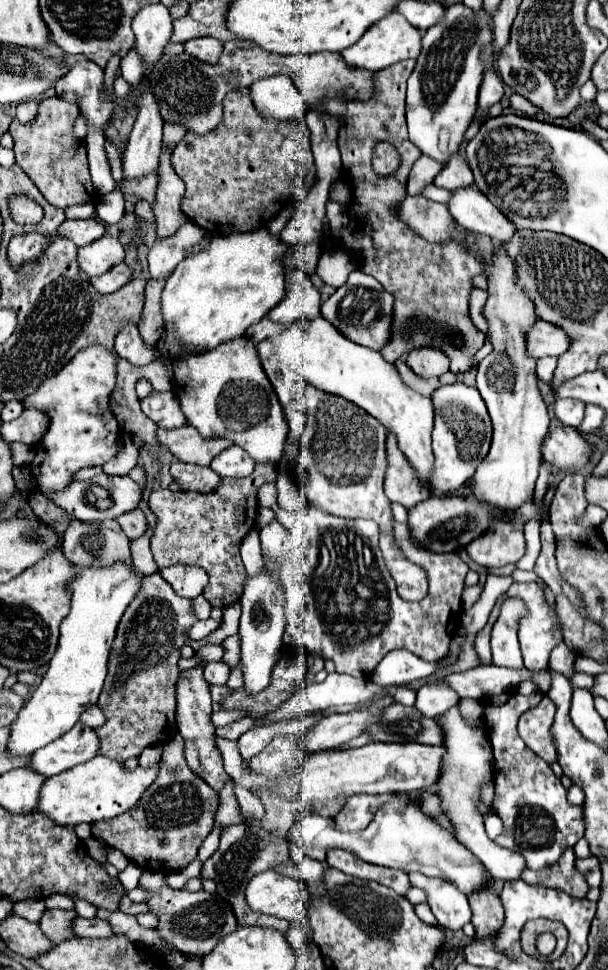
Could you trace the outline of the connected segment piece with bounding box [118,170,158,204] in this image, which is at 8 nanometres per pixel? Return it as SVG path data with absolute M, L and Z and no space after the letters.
M158 170L142 176L140 180L123 180L118 184L118 189L124 195L136 195L138 198L148 200L152 204L154 198L156 198L156 186L158 186Z

